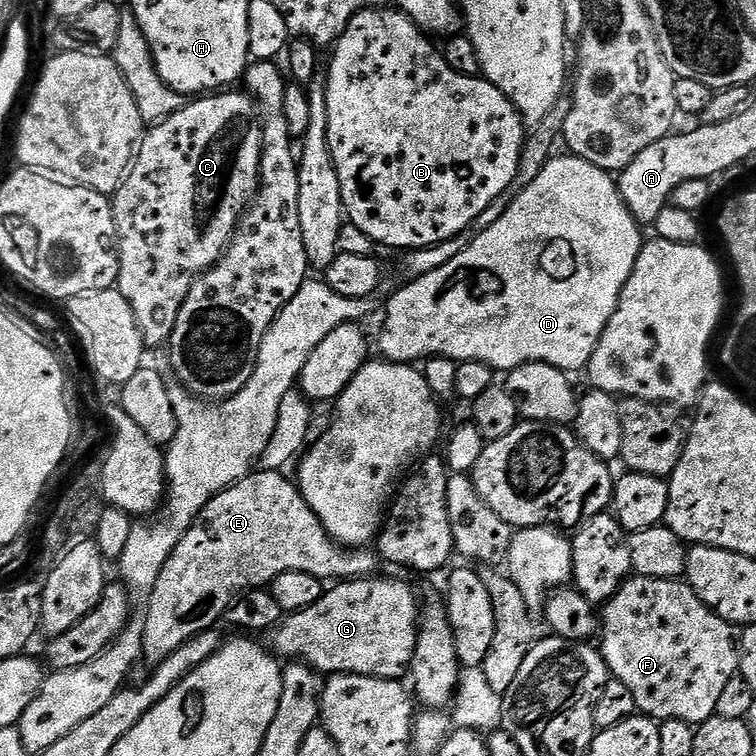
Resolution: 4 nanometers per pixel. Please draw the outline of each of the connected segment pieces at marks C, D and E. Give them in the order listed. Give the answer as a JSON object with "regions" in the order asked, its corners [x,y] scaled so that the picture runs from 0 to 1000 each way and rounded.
{"regions":[[[[296,119],[290,124],[266,126],[263,130],[245,136],[243,142],[234,146],[225,156],[220,156],[212,164],[197,168],[185,188],[180,210],[169,233],[159,242],[159,250],[147,261],[159,331],[159,351],[156,352],[153,380],[157,381],[161,394],[167,394],[167,399],[172,399],[172,405],[177,410],[177,421],[183,421],[183,431],[188,437],[188,447],[197,462],[206,460],[210,455],[221,456],[226,451],[228,438],[235,426],[235,415],[241,410],[241,399],[246,399],[246,389],[251,384],[251,378],[259,372],[259,366],[265,361],[274,360],[276,354],[282,354],[295,341],[296,333],[304,325],[304,320],[312,313],[312,303],[317,299],[319,286],[328,279],[333,266],[339,262],[347,190],[341,184],[340,171],[337,175],[333,171],[332,161],[323,155],[323,136],[329,136],[331,132],[327,120],[307,120],[312,119]]],[[[731,205],[712,235],[708,235],[696,251],[680,262],[664,288],[660,288],[653,298],[642,302],[640,307],[628,308],[626,319],[616,331],[611,331],[590,352],[579,352],[579,357],[569,357],[569,362],[541,369],[537,381],[526,382],[515,394],[513,409],[508,413],[508,430],[503,434],[501,470],[521,481],[544,483],[569,471],[589,471],[604,479],[624,478],[646,481],[652,489],[661,492],[664,489],[663,493],[667,495],[693,481],[726,481],[753,495],[761,495],[766,487],[767,491],[776,488],[780,474],[817,405],[823,384],[839,357],[839,347],[844,347],[844,336],[849,327],[847,307],[849,307],[849,298],[836,287],[836,279],[820,259],[816,239],[804,228],[765,206]]],[[[339,622],[325,632],[320,632],[313,640],[306,640],[298,651],[288,652],[288,655],[272,668],[267,675],[267,680],[262,680],[262,685],[254,692],[251,701],[241,712],[241,717],[235,717],[235,722],[230,722],[230,728],[225,733],[220,749],[214,749],[214,759],[209,759],[209,770],[204,770],[198,779],[201,791],[196,796],[196,815],[193,813],[190,820],[189,866],[192,874],[197,873],[197,880],[205,881],[214,877],[220,870],[225,870],[225,865],[230,865],[230,860],[235,860],[235,854],[251,849],[251,844],[257,844],[262,837],[284,832],[287,829],[286,824],[288,824],[290,820],[295,821],[298,819],[302,806],[312,798],[319,786],[331,783],[336,778],[349,778],[351,775],[358,774],[360,766],[378,754],[405,754],[405,759],[415,759],[421,766],[430,770],[454,770],[472,765],[487,765],[499,755],[499,731],[488,728],[485,724],[458,725],[454,720],[444,718],[437,705],[426,696],[421,680],[415,680],[415,675],[410,675],[410,669],[405,664],[402,655],[398,653],[396,644],[393,644],[388,636],[385,640],[376,628],[377,626],[370,622]]]]}

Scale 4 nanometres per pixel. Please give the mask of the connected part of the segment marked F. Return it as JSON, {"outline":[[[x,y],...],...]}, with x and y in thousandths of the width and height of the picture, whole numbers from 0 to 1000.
{"outline":[[[837,761],[827,767],[796,804],[796,840],[791,861],[806,890],[839,918],[843,938],[861,952],[901,952],[917,960],[947,946],[950,922],[960,902],[979,888],[979,849],[975,832],[923,791],[903,766],[877,767]]]}

